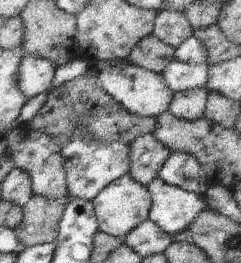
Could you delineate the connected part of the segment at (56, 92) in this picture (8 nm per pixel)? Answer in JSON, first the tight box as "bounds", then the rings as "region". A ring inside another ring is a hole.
{"bounds":[27,75,156,148],"region":[[[85,75],[50,88],[39,113],[27,126],[33,131],[37,129],[46,133],[62,148],[75,138],[130,144],[136,137],[152,134],[156,128],[156,119],[129,113],[97,83],[95,76]]]}

